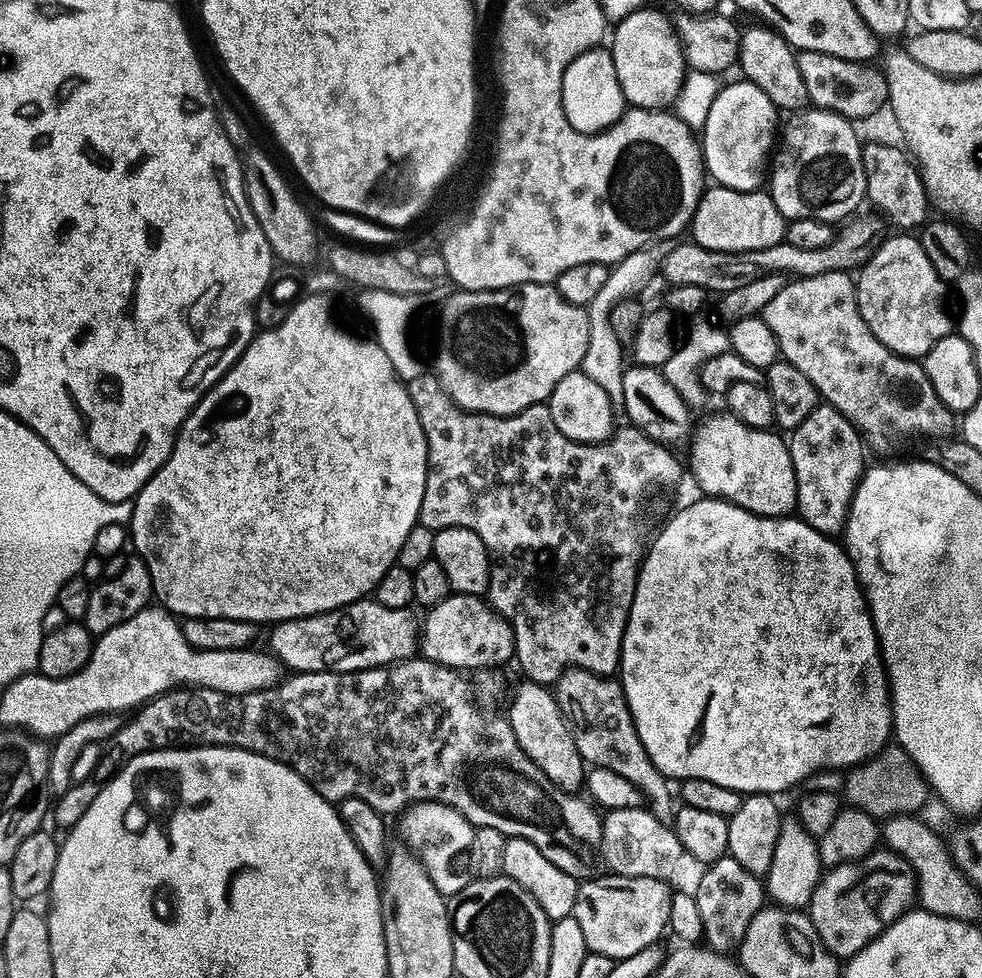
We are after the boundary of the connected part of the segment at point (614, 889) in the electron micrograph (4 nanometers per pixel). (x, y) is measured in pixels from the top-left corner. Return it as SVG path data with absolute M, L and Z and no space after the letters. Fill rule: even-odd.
M603 875L585 880L577 887L571 916L578 918L589 952L606 954L618 961L661 939L660 935L668 928L673 889L669 881L658 878Z

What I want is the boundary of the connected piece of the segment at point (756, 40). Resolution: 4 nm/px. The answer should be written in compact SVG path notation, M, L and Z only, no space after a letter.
M768 26L762 28L744 28L740 38L740 58L738 68L743 79L758 86L770 102L774 102L777 110L788 111L788 114L795 114L809 107L810 101L806 90L806 84L803 82L803 76L799 73L799 67L796 64L797 53L792 45L786 43L779 32Z

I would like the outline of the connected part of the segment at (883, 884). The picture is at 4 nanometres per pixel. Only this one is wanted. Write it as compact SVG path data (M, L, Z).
M874 850L869 856L860 860L851 860L845 864L837 864L835 868L823 873L811 902L808 913L815 929L818 930L822 942L837 958L851 958L864 949L876 936L881 936L899 916L913 907L917 899L916 875L912 868L897 852L891 850Z

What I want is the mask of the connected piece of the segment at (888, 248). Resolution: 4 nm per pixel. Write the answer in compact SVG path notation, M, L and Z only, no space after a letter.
M912 234L896 235L900 236L889 235L859 269L855 277L856 308L882 346L899 356L923 358L938 338L950 335L954 320L944 309L945 281L930 266L919 239Z

